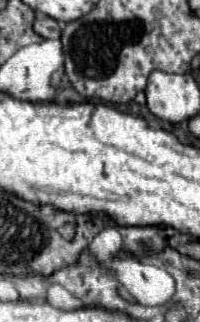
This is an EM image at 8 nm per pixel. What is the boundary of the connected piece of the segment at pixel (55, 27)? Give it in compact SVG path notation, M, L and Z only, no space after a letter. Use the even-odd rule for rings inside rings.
M39 16L33 24L35 32L43 38L59 38L61 36L61 24L49 16Z

